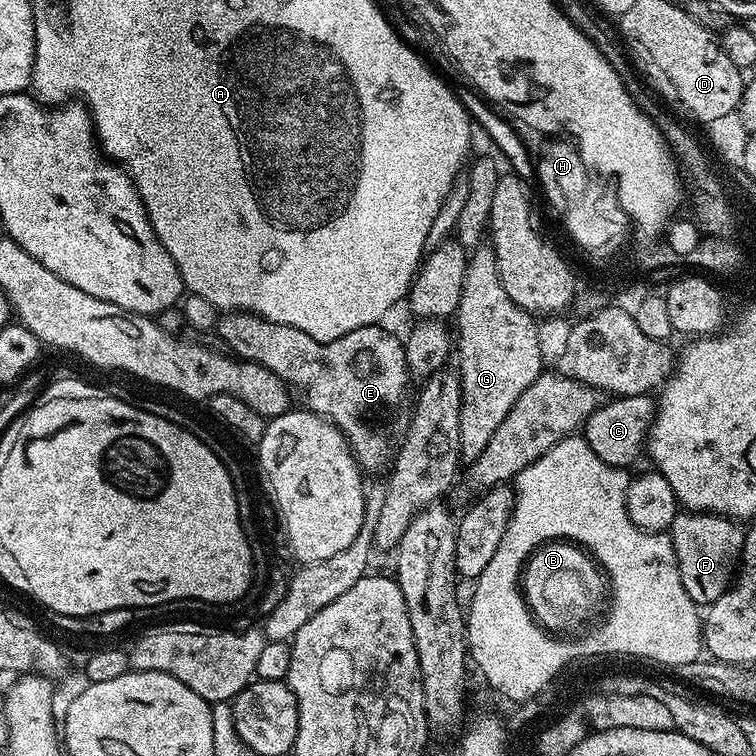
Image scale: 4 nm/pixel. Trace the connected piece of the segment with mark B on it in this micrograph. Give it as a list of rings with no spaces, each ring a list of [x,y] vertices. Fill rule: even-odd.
[[[544,536],[544,540],[536,540],[536,544],[524,552],[524,560],[520,560],[520,568],[516,568],[516,580],[512,580],[512,592],[516,592],[516,600],[520,600],[524,616],[528,616],[528,624],[532,624],[544,640],[552,640],[552,644],[584,644],[584,640],[600,636],[611,621],[612,611],[618,607],[614,587],[614,572],[605,564],[601,552],[584,546],[580,536]]]

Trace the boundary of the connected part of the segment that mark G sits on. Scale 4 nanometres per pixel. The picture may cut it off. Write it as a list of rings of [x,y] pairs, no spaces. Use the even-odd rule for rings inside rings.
[[[484,242],[471,249],[466,266],[466,282],[462,286],[462,298],[454,317],[454,348],[460,351],[460,454],[465,461],[476,460],[498,426],[502,426],[510,410],[522,395],[522,390],[538,378],[544,364],[544,352],[540,349],[540,328],[535,324],[533,313],[519,308],[506,294],[506,286],[498,278],[498,262],[491,243]]]

